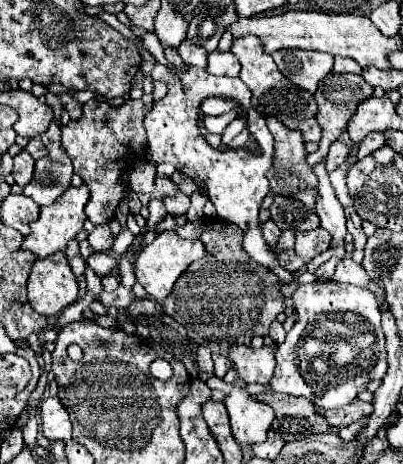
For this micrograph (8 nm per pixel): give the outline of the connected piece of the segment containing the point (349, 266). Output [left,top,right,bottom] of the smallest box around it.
[333,258,385,310]

